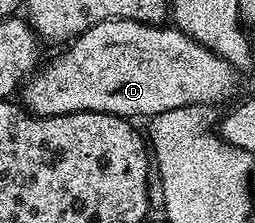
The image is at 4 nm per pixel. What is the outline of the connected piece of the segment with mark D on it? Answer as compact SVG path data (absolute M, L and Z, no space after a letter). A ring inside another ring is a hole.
M107 18L98 24L94 24L90 29L83 30L78 37L71 39L63 47L64 54L60 54L48 67L37 69L35 73L24 79L23 86L18 91L19 105L32 114L37 114L39 118L46 116L62 116L63 114L77 114L78 112L98 112L99 114L116 114L119 118L137 120L136 118L151 119L153 114L170 112L174 108L186 108L187 106L198 106L207 108L211 102L220 102L223 98L228 98L236 90L236 75L238 70L223 59L222 56L214 53L210 47L206 47L185 35L172 24L153 24L151 22L135 22L129 18Z

